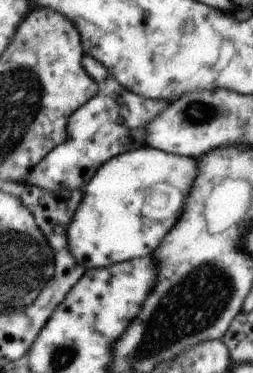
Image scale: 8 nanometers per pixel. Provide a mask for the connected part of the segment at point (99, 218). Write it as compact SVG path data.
M151 146L141 147L108 160L89 182L85 198L69 228L68 241L75 258L87 268L105 268L137 256L151 256L155 248L159 248L161 238L181 218L197 174L199 168L195 158L185 158Z

